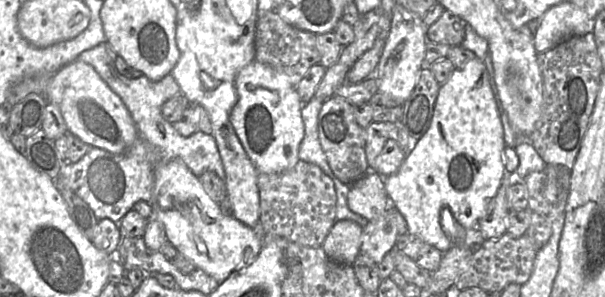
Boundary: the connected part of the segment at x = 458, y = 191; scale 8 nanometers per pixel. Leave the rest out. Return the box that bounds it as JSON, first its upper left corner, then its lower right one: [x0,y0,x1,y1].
[384,57,506,253]

